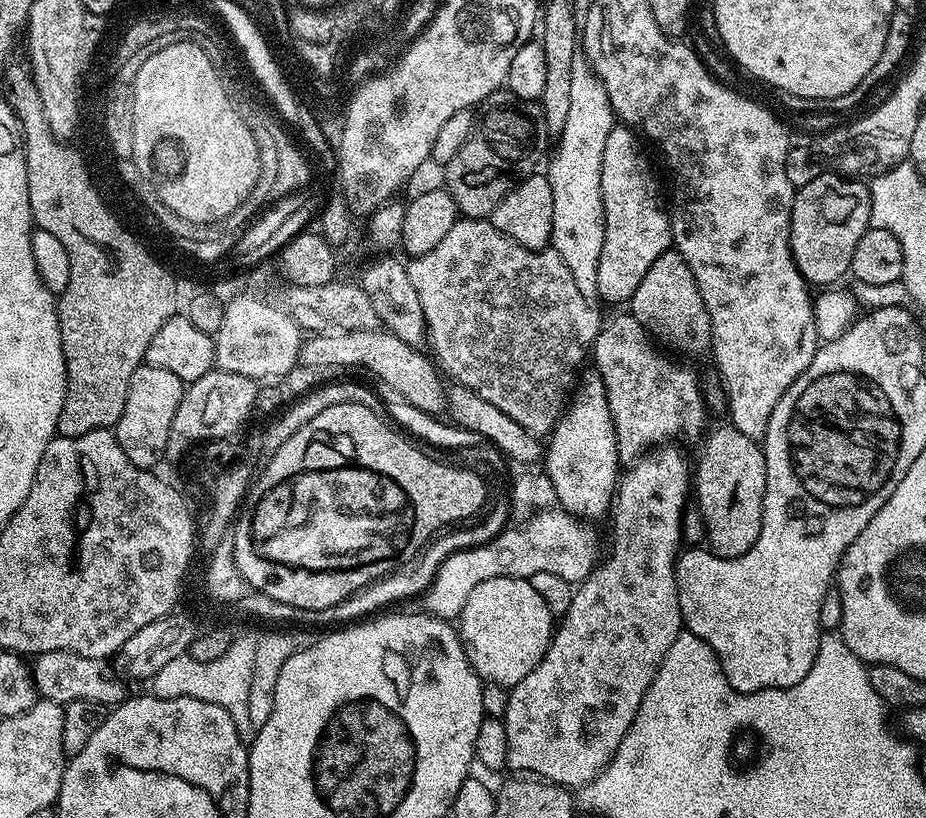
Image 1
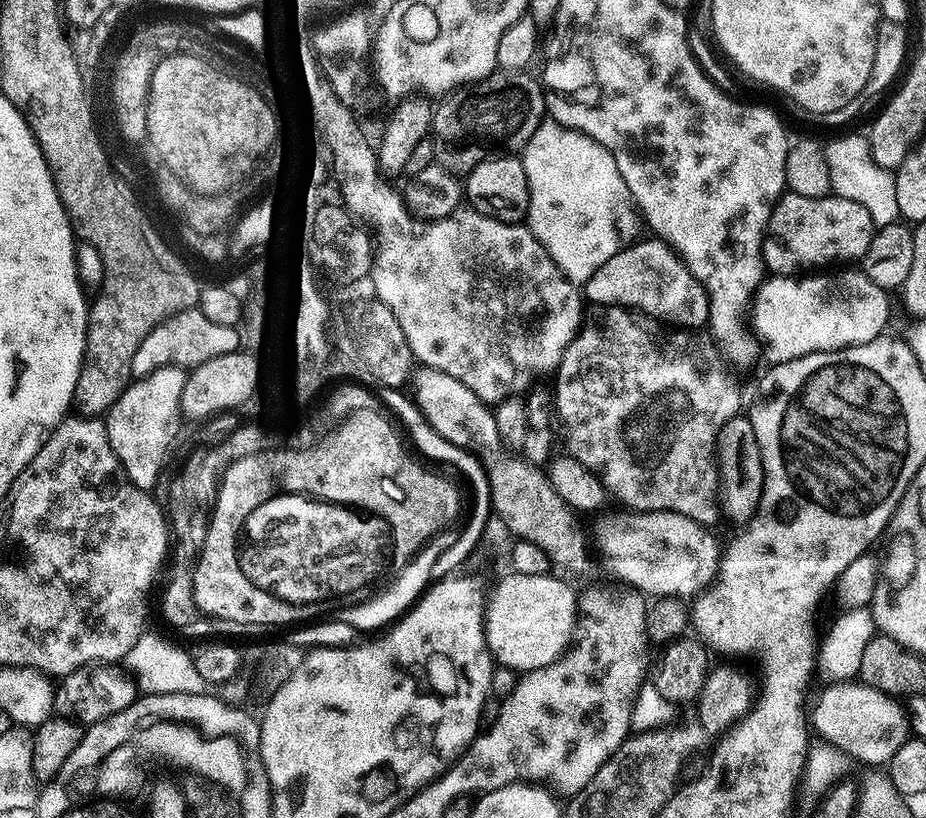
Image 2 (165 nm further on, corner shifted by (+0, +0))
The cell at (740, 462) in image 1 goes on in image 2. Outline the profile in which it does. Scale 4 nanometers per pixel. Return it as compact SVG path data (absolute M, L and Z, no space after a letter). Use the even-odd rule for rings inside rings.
M737 414L722 426L720 437L716 440L718 449L718 467L720 470L720 503L725 517L744 526L756 515L764 489L764 467L760 457L758 438L754 426L747 415Z

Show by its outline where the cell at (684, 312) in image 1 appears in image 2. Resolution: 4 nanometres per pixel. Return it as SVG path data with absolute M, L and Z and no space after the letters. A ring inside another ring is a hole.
M659 238L651 239L621 247L604 262L588 280L587 303L644 312L676 330L703 329L703 324L709 323L706 290L670 245Z

